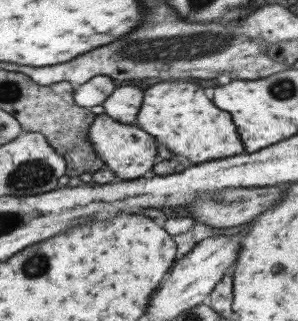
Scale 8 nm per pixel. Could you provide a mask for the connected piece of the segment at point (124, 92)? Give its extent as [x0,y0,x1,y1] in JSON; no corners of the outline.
[103,85,141,124]

